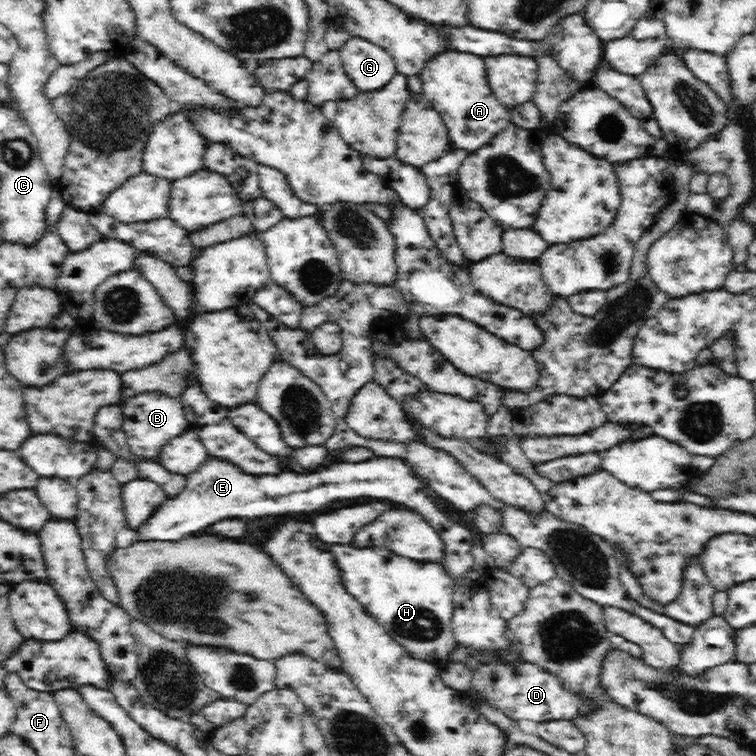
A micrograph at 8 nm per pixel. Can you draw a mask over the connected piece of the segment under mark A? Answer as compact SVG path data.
M446 52L431 60L422 70L422 94L444 121L449 146L454 151L474 152L512 123L510 107L498 100L488 84L486 64L480 56L468 52Z

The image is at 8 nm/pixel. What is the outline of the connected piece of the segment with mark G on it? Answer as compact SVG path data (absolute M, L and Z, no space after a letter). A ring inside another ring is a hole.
M350 36L337 53L340 55L343 70L359 92L375 91L397 74L390 53L380 45L359 36Z

